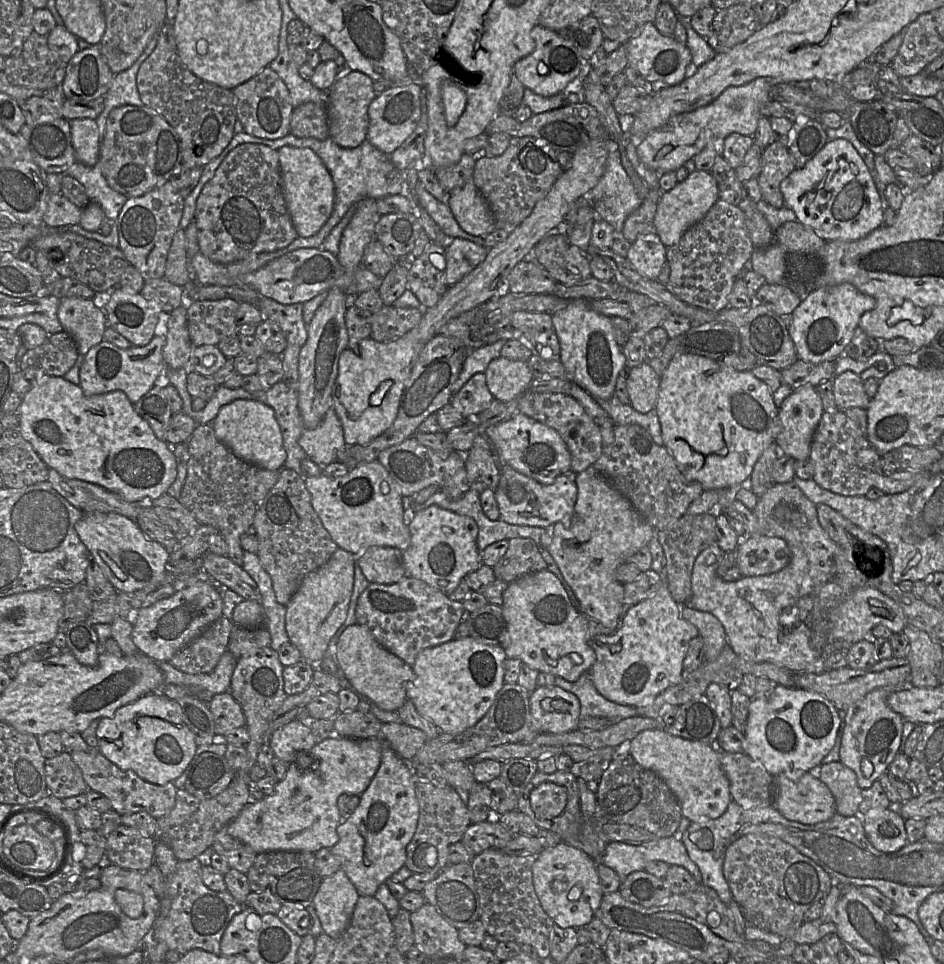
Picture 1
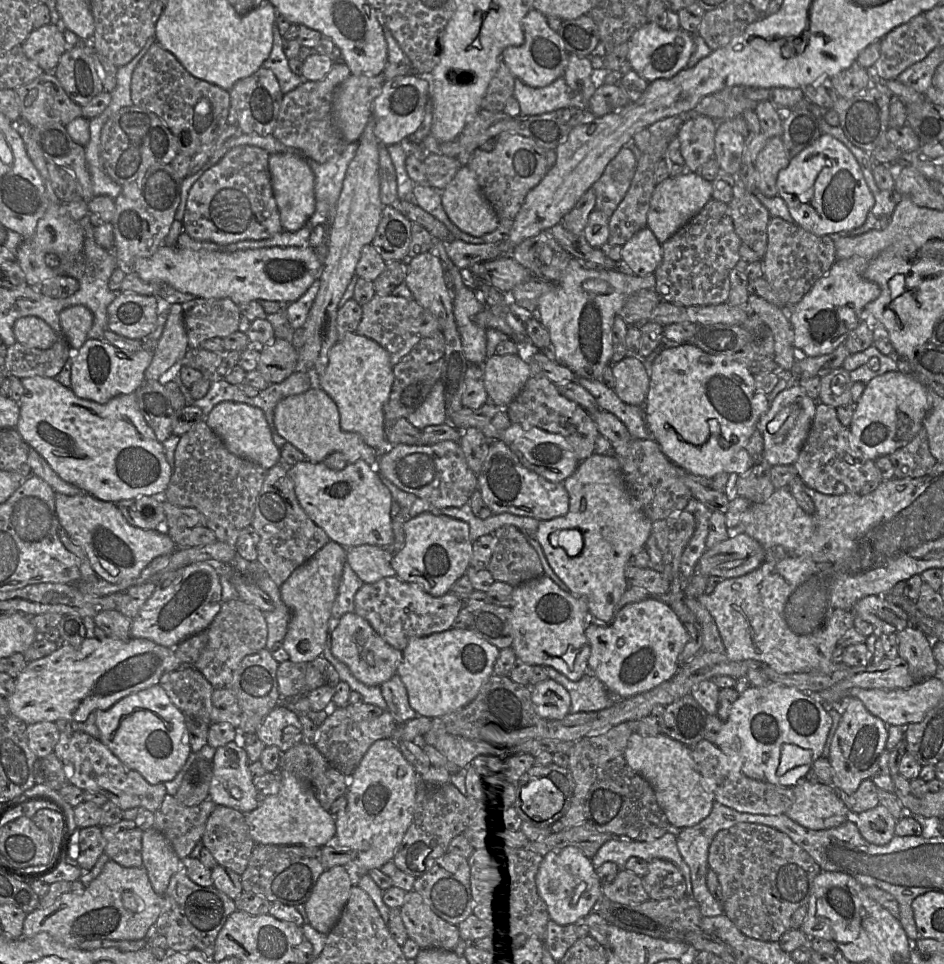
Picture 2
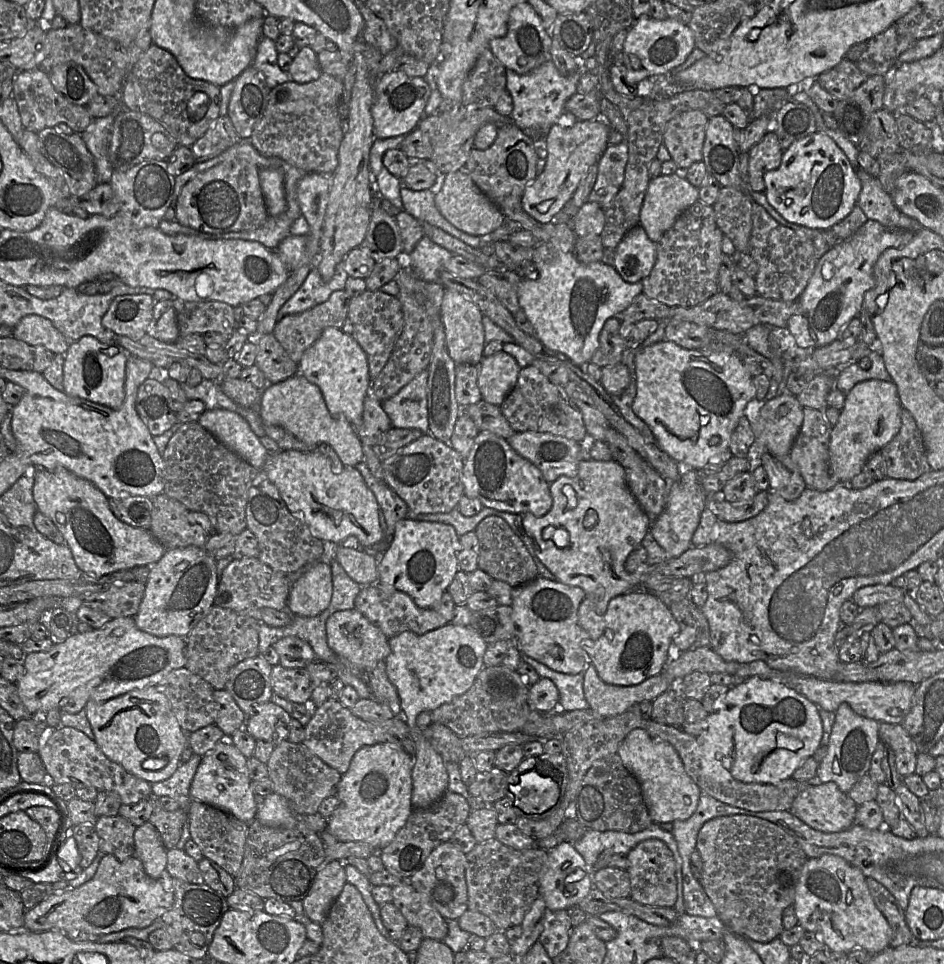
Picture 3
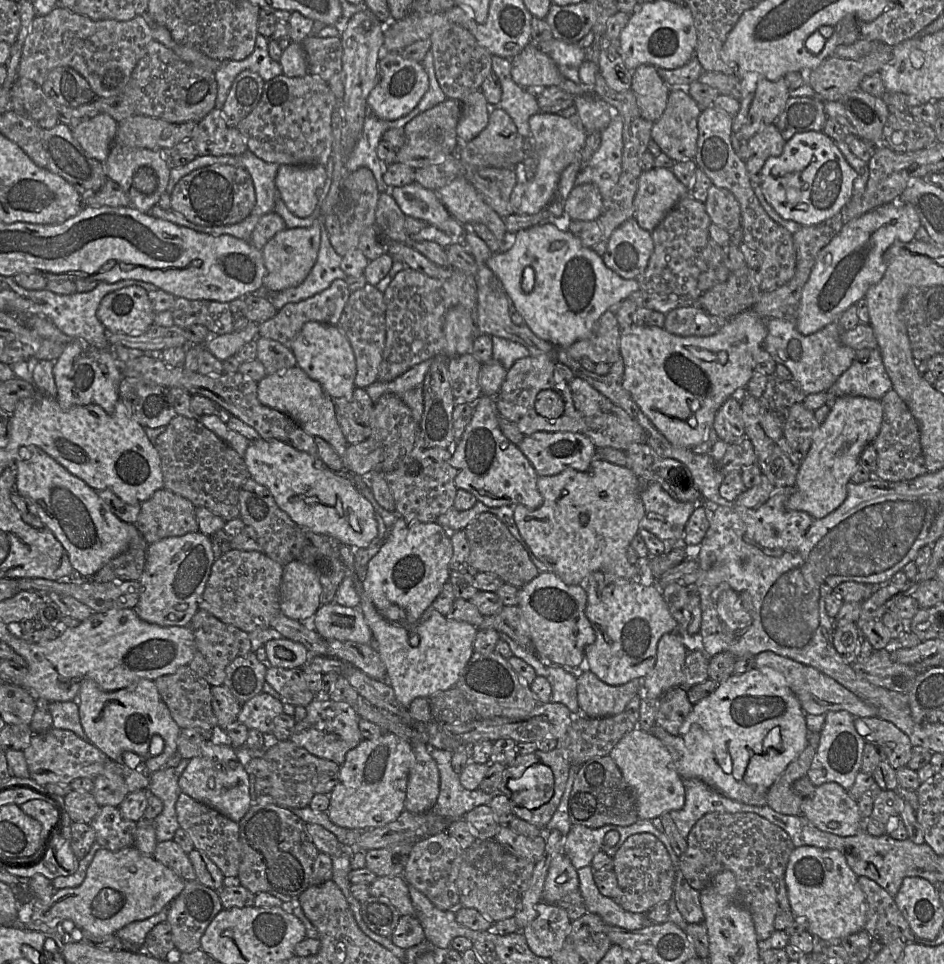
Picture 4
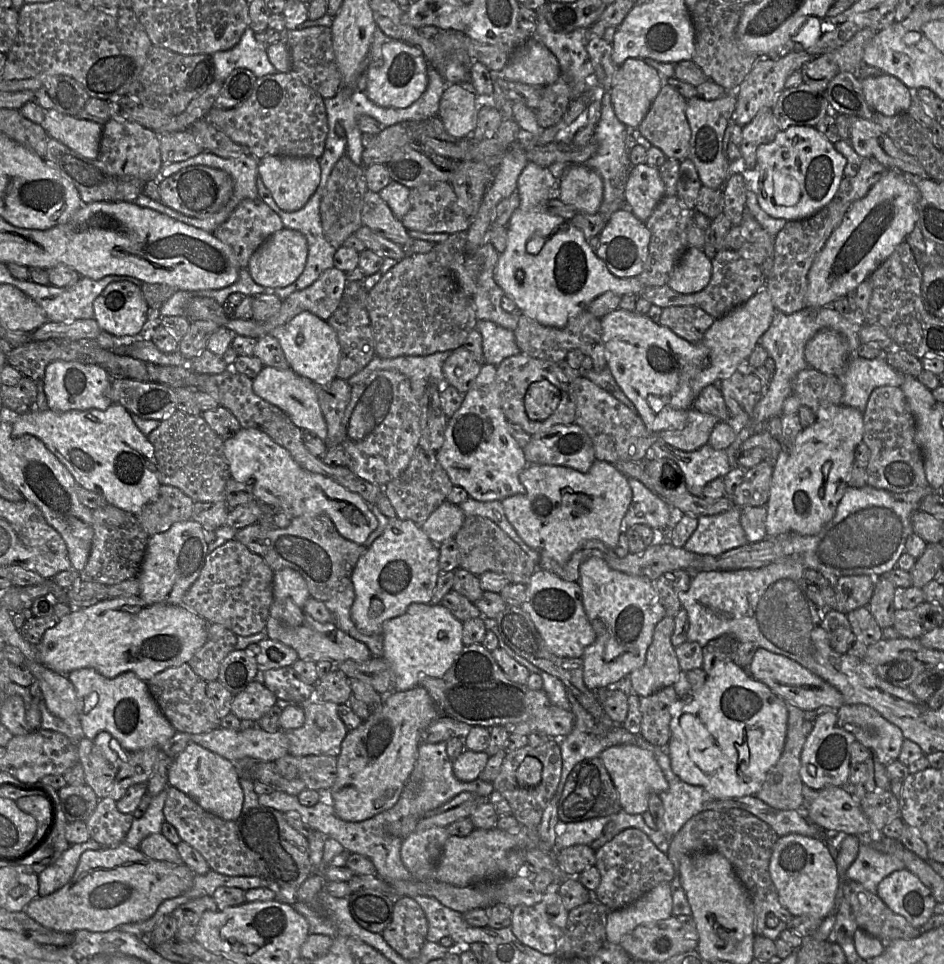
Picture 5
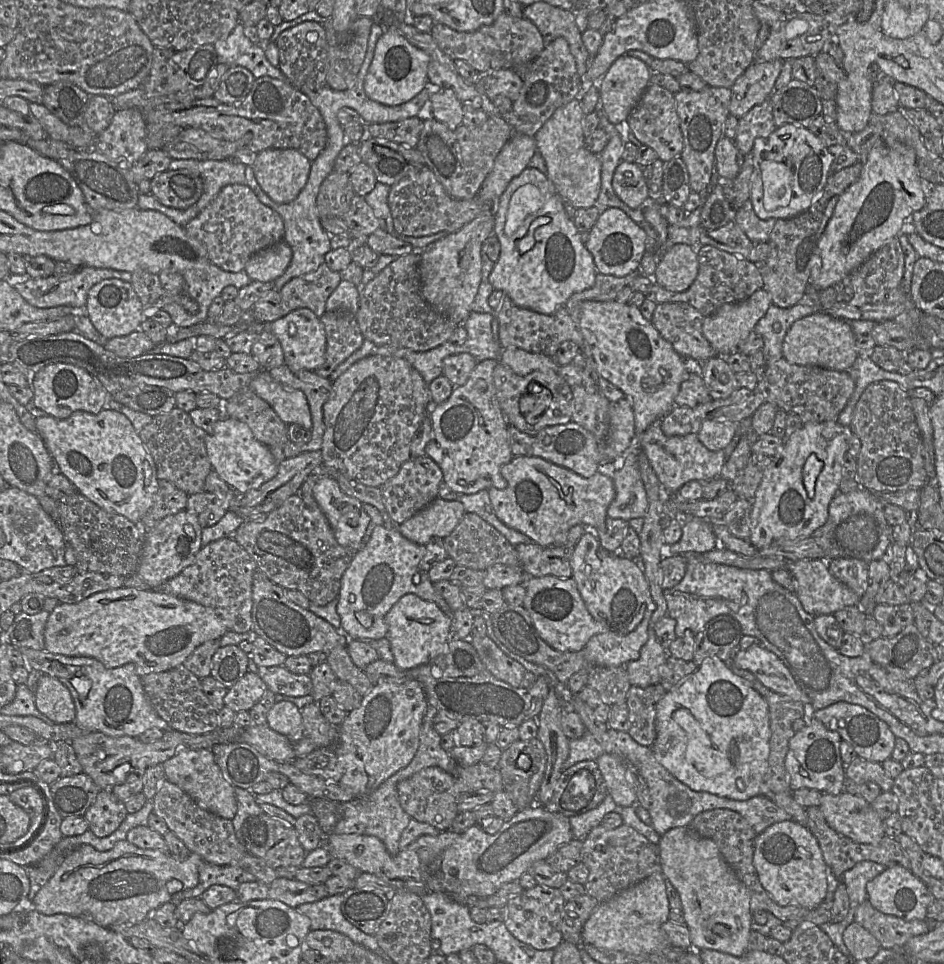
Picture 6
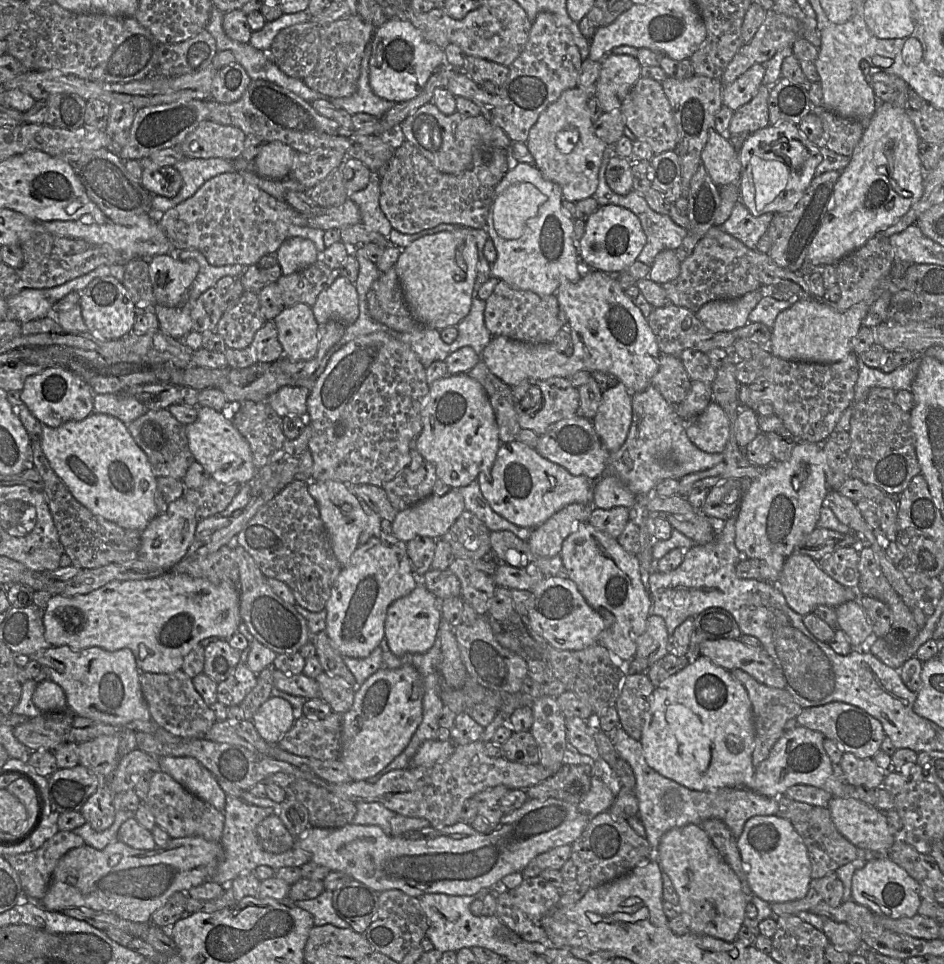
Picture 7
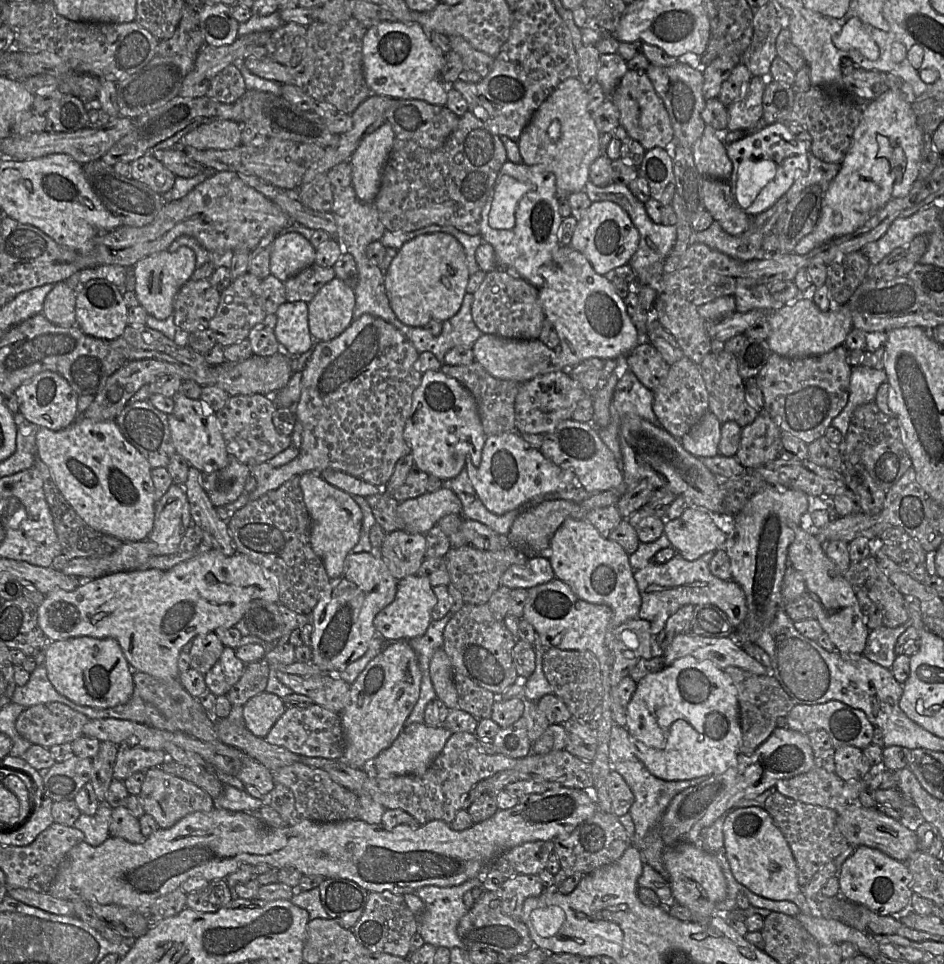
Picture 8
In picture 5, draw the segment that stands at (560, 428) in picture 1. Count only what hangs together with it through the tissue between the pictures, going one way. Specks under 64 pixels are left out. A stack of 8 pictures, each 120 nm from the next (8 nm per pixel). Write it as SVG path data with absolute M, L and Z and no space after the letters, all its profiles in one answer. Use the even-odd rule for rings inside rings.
M519 354L504 359L496 367L496 374L498 392L501 398L501 407L508 422L520 425L522 429L531 436L555 425L570 425L575 423L575 396L570 383L564 374L560 371L557 364L551 361L541 360L528 355ZM543 380L549 381L559 390L561 399L557 409L551 416L542 421L533 421L528 417L525 410L525 395L531 384Z

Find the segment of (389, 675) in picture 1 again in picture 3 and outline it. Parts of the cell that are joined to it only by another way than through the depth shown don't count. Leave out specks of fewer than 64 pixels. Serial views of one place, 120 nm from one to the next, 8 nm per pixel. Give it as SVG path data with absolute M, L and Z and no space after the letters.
M357 609L342 610L331 614L326 621L328 646L340 659L346 659L356 667L372 669L390 653L388 638Z

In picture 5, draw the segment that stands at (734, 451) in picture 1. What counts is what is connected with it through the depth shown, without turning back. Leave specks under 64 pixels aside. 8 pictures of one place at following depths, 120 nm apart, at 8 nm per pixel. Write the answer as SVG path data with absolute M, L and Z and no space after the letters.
M763 288L747 302L734 308L725 316L716 319L698 344L691 344L680 338L669 328L653 322L648 315L641 315L623 309L614 310L601 319L602 340L606 349L607 367L637 409L637 414L652 432L680 430L688 422L688 414L694 409L694 402L708 385L729 378L739 365L748 359L758 345L762 335L769 329L775 309L769 292Z

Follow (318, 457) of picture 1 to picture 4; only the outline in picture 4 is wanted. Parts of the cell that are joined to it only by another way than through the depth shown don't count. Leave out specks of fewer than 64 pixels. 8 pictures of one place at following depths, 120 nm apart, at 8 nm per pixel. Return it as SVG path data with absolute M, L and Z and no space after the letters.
M299 366L266 374L257 383L257 397L261 404L292 418L308 435L324 439L340 457L345 454L349 443L337 422L332 398Z

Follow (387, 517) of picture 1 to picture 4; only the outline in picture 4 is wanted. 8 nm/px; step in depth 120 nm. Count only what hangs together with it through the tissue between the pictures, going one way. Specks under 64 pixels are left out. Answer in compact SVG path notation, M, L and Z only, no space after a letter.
M275 439L251 441L243 460L250 477L265 486L273 496L278 507L299 526L314 533L328 535L351 548L366 548L378 534L378 523L371 503L360 494L345 477L328 469L320 458L313 458L306 452Z

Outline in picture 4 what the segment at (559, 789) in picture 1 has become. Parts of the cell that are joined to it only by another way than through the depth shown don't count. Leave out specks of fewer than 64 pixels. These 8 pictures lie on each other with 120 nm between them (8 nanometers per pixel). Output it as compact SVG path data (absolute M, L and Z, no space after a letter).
M542 763L528 767L520 777L508 783L514 802L529 810L535 810L548 803L554 794L554 775Z

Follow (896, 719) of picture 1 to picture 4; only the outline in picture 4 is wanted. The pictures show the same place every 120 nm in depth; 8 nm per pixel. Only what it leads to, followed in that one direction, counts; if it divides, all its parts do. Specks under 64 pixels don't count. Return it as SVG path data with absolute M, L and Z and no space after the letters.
M833 711L825 715L825 723L819 733L819 745L807 772L807 777L815 787L835 782L847 791L852 788L856 775L861 771L863 748L866 742L857 733L854 719L854 716L846 711Z

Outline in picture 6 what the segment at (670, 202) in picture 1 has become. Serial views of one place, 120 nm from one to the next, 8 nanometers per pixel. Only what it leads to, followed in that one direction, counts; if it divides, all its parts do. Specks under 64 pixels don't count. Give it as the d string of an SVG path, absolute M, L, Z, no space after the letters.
M622 161L614 172L612 187L616 195L632 209L641 208L648 199L643 168L636 163Z

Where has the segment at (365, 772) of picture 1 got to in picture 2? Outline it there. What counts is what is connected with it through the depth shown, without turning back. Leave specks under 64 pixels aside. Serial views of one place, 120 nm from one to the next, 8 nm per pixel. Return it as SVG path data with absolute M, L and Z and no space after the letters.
M280 772L280 789L251 812L244 814L249 834L256 844L323 847L336 836L334 817L317 800L311 784L289 772Z

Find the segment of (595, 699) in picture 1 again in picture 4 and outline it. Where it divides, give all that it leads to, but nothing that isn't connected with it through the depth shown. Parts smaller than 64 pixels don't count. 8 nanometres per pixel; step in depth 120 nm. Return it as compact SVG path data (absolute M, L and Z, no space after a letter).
M500 632L499 637L509 645L515 657L525 661L533 667L538 676L549 681L552 688L551 702L564 704L575 717L581 715L577 699L577 676L563 667L543 664L535 653L527 651L505 633Z

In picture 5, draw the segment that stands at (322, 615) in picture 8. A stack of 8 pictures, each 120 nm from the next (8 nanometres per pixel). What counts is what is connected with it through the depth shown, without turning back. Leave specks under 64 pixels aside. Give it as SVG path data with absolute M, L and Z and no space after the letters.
M389 519L383 533L359 558L350 576L355 593L350 615L357 630L382 634L383 623L403 615L410 604L428 604L439 573L439 544L434 544L411 520Z

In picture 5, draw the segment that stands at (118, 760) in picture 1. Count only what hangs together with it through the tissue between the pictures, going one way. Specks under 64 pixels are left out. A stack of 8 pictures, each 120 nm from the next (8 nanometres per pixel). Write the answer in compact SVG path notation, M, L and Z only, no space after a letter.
M81 668L67 674L77 695L77 712L86 738L93 739L100 732L107 732L127 751L138 751L165 744L176 730L161 712L153 699L146 681L140 680L132 671L114 678L106 678L92 668Z

